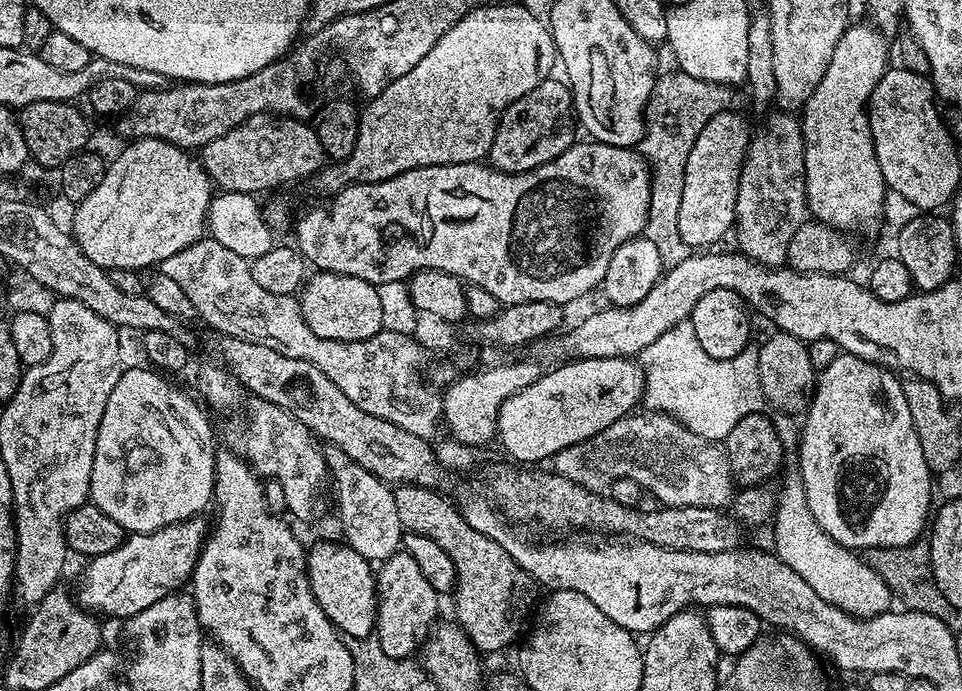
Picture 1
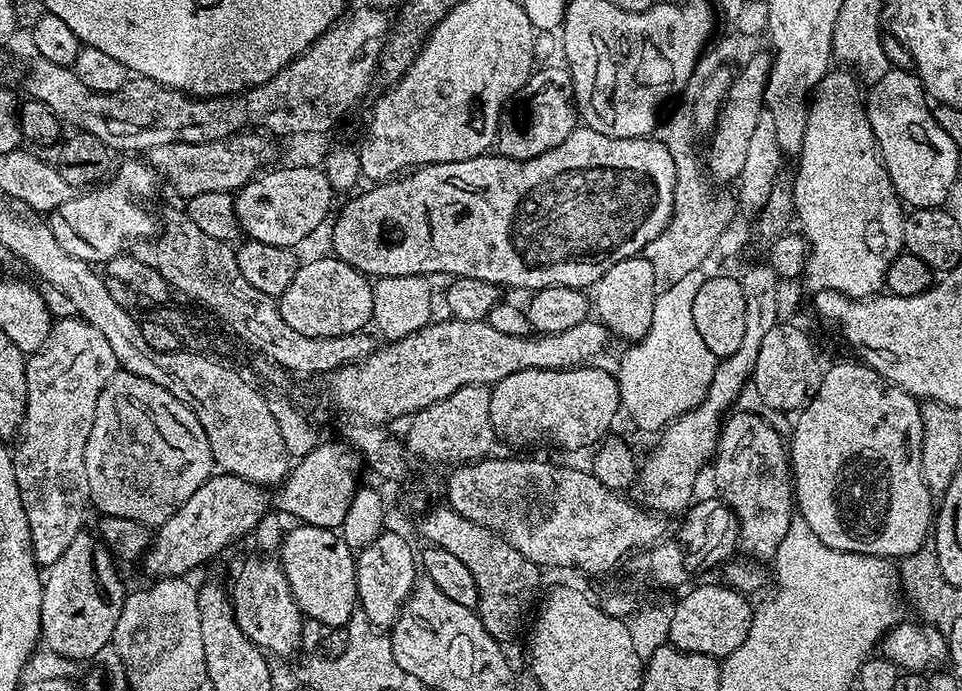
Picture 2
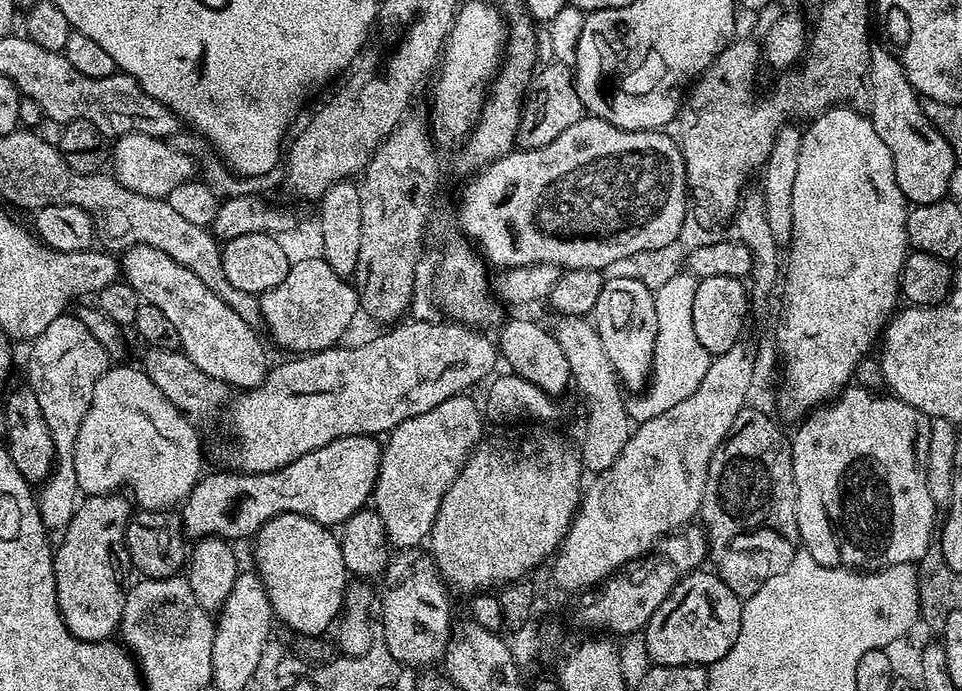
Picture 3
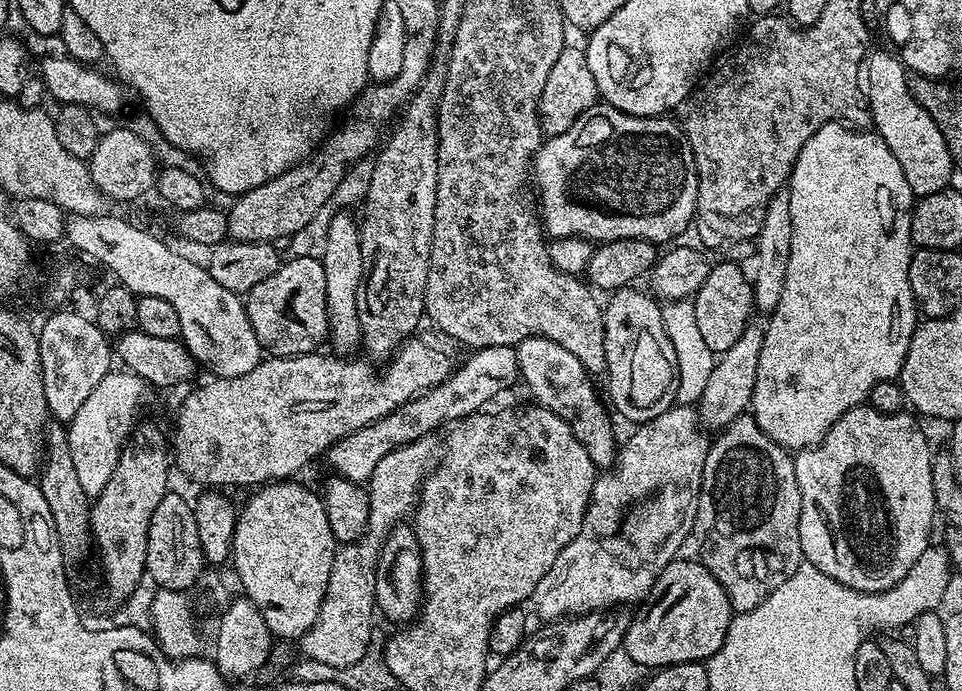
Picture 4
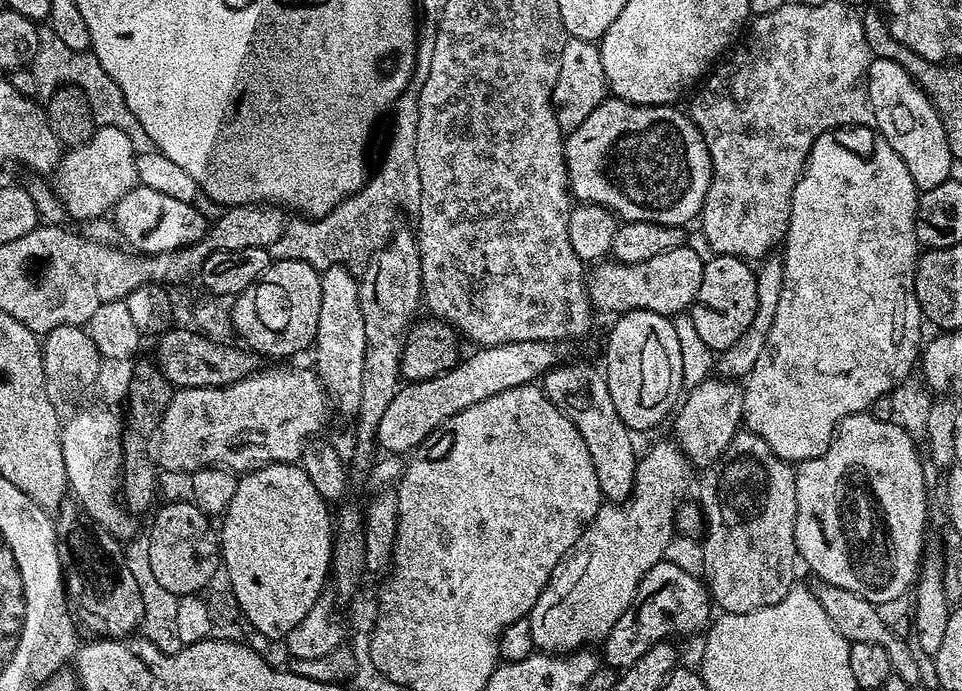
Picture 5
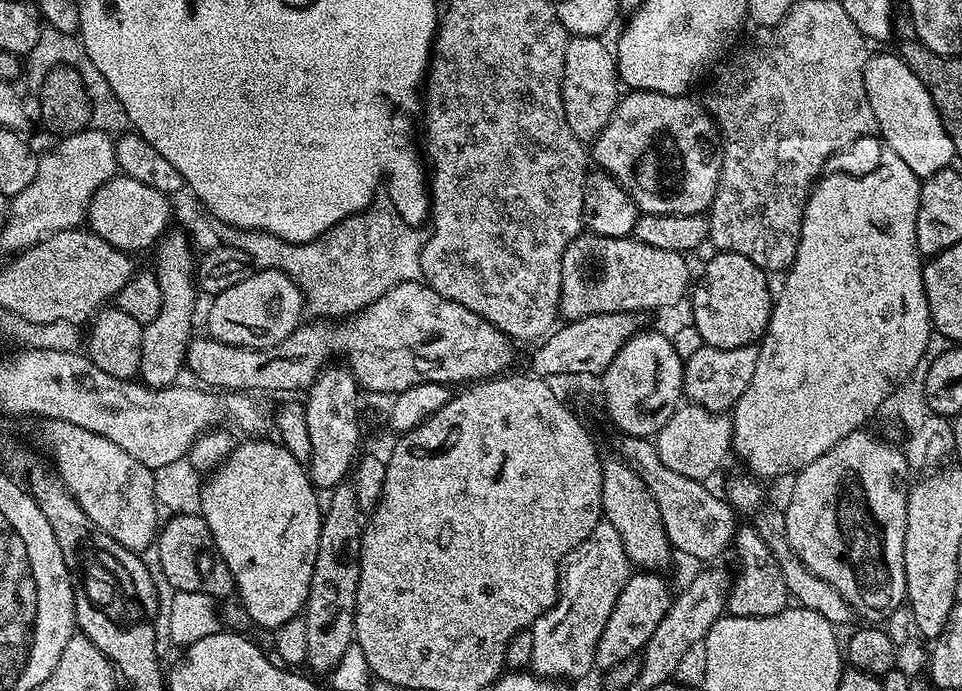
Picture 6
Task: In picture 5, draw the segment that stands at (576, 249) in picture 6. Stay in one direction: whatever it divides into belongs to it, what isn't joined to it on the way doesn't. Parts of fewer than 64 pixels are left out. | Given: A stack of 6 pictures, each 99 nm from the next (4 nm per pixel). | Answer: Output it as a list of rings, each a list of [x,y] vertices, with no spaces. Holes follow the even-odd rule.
[[[685,244],[676,250],[666,251],[664,254],[658,254],[654,258],[646,258],[644,262],[634,262],[633,264],[621,264],[619,262],[600,262],[595,265],[596,273],[589,275],[586,280],[586,289],[588,291],[588,298],[592,301],[593,309],[604,312],[612,312],[611,314],[623,314],[625,312],[633,312],[634,310],[650,310],[654,314],[662,314],[663,316],[672,318],[677,314],[684,314],[691,309],[692,303],[696,301],[698,294],[698,286],[702,286],[702,274],[704,273],[704,265],[706,263],[705,257],[700,257],[699,254],[691,248],[691,245]]]

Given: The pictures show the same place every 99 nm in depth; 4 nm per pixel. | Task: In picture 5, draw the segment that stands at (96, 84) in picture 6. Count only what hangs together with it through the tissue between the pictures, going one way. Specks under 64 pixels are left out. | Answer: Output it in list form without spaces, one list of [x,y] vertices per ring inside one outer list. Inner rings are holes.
[[[41,27],[39,32],[38,51],[32,59],[30,65],[34,78],[38,82],[44,80],[58,80],[64,82],[69,80],[73,85],[77,85],[84,92],[88,104],[90,104],[95,127],[105,128],[114,126],[122,134],[126,134],[137,155],[142,153],[154,153],[156,147],[150,134],[143,129],[142,122],[131,113],[126,105],[125,95],[122,94],[121,87],[110,77],[98,62],[91,51],[78,52],[70,49],[59,39],[58,34],[54,34],[52,28]]]

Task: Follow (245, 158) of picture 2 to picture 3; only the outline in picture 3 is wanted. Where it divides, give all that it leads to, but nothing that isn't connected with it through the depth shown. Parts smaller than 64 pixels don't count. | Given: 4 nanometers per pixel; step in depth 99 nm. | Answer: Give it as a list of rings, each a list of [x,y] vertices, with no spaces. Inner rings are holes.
[[[126,134],[115,137],[113,144],[116,145],[111,145],[110,148],[111,175],[122,186],[126,186],[126,190],[134,190],[134,194],[163,200],[170,194],[170,190],[174,190],[174,186],[197,175],[197,161],[191,156],[176,152],[167,139],[159,140],[150,134]]]

